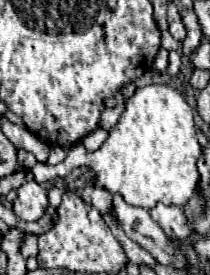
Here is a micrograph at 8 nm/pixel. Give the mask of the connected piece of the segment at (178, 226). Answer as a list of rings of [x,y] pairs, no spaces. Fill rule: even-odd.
[[[158,204],[150,210],[150,216],[158,222],[164,234],[168,234],[168,238],[188,238],[192,234],[192,228],[186,222],[186,214],[178,206]]]

